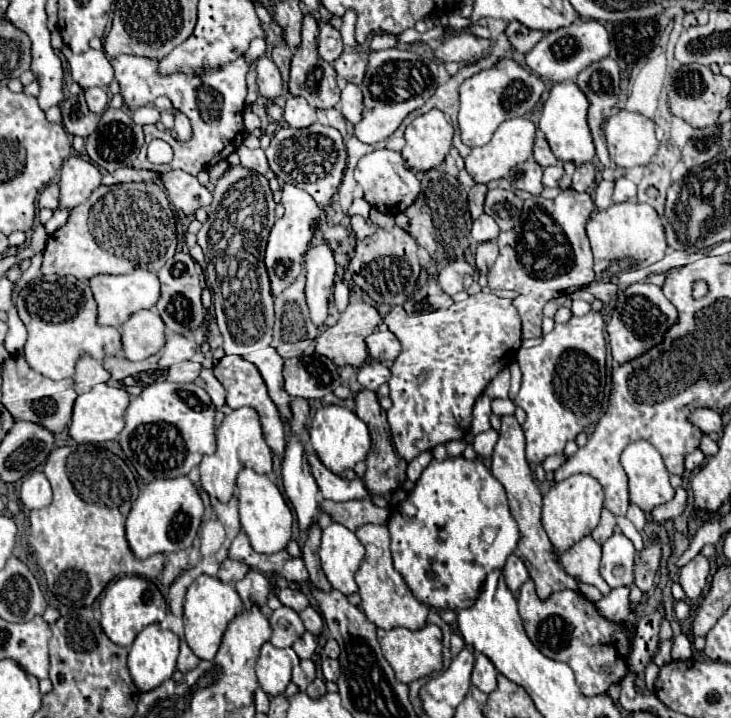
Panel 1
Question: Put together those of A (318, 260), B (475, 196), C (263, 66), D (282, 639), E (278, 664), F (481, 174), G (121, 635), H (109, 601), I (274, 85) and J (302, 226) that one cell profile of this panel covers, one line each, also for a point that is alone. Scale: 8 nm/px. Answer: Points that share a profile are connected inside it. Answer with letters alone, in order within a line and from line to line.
A
B
C I
D
E
F
G H
J

